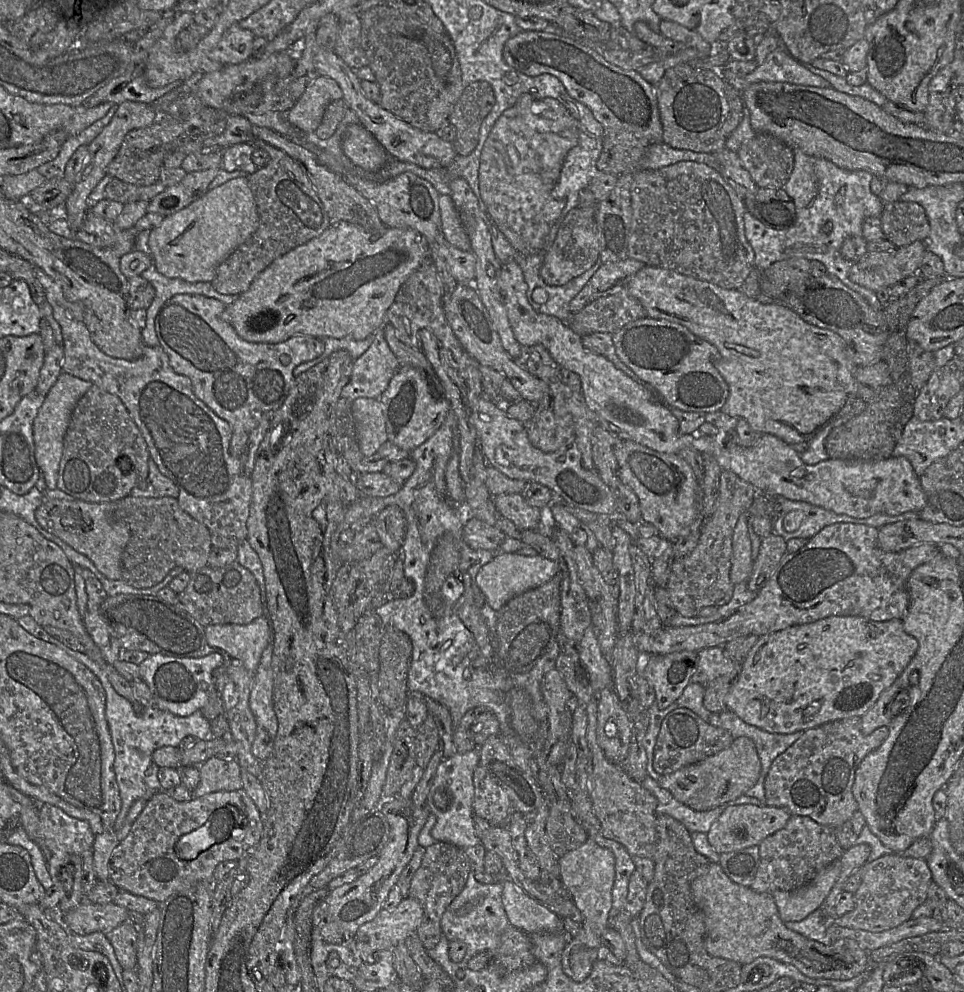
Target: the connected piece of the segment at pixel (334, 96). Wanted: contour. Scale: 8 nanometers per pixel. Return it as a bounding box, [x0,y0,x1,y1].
[285,74,343,133]

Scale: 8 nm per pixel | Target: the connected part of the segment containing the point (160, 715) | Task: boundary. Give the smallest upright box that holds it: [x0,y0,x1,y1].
[17,614,211,832]

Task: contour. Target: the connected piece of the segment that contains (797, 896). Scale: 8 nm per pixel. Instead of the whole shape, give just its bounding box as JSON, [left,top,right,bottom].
[772,859,841,922]

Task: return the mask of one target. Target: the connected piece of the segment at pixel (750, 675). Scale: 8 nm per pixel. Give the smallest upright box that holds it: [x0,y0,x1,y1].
[726,616,918,734]

